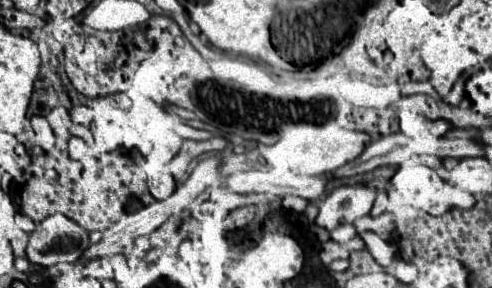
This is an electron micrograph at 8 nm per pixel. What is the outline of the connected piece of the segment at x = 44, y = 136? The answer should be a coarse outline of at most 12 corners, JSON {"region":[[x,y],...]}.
{"region":[[31,117],[37,145],[51,151],[55,137],[45,117]]}

